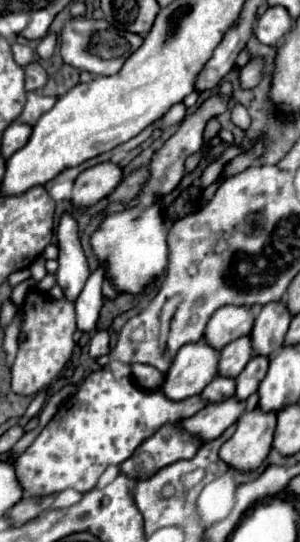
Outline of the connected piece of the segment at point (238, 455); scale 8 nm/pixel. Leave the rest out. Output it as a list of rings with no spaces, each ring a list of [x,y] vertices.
[[[254,409],[244,413],[236,425],[234,435],[220,449],[220,459],[240,473],[256,471],[272,449],[276,413]]]

